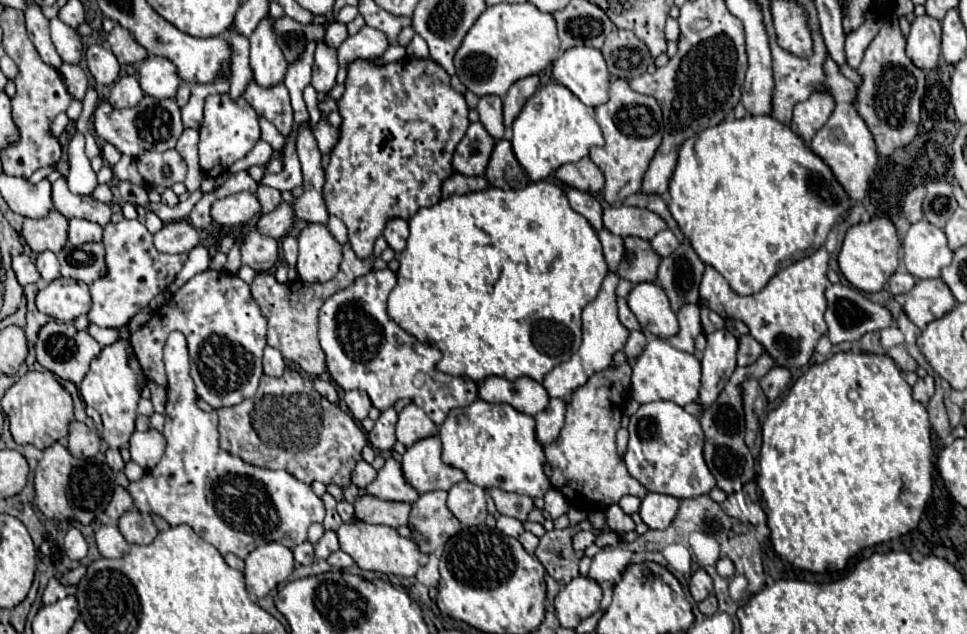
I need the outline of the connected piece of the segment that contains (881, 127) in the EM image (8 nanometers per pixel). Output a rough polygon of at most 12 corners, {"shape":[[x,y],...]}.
{"shape":[[896,15],[868,45],[858,115],[878,153],[914,139],[926,73]]}

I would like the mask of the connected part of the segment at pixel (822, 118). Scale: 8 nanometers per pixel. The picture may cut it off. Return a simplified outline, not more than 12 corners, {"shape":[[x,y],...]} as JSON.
{"shape":[[830,91],[794,107],[790,129],[808,145],[834,109]]}

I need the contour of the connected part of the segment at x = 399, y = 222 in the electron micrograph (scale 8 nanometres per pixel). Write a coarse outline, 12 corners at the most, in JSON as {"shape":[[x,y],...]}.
{"shape":[[394,217],[386,223],[384,239],[400,253],[408,239],[408,221]]}

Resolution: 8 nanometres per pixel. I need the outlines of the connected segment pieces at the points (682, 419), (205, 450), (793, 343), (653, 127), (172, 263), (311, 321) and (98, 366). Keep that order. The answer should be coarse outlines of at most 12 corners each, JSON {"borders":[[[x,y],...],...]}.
{"borders":[[[672,401],[630,417],[628,473],[676,499],[716,481],[700,421]],[[182,333],[164,345],[160,463],[134,507],[190,525],[220,555],[290,549],[322,523],[286,471],[218,445]],[[828,253],[748,297],[706,267],[700,297],[740,319],[776,357],[804,367],[826,333]],[[624,79],[596,107],[606,145],[590,159],[606,179],[604,201],[642,189],[662,143],[654,97]],[[138,219],[104,227],[88,321],[122,327],[176,279]],[[342,247],[326,283],[280,283],[258,273],[252,297],[268,319],[268,345],[310,377],[326,373],[318,309],[338,283],[372,269]],[[128,327],[80,383],[110,447],[126,447],[146,385]]]}

